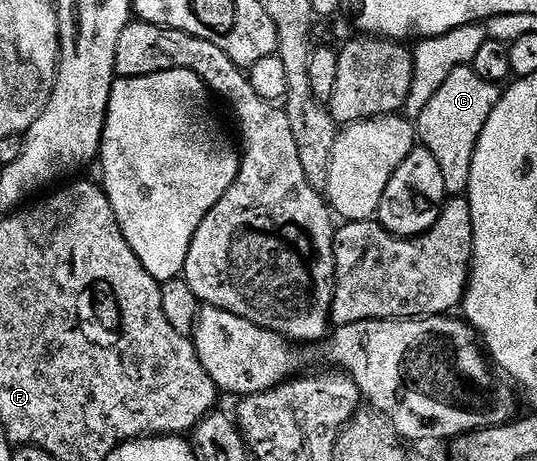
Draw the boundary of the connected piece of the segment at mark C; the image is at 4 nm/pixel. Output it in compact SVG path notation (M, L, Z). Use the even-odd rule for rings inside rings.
M461 65L448 75L440 91L436 91L428 107L424 107L416 118L417 140L421 148L428 150L432 159L436 159L440 172L444 174L447 194L462 195L469 190L476 143L484 131L484 123L488 123L488 115L492 115L502 95L503 90L499 86L488 83L488 79L480 79L473 67Z

